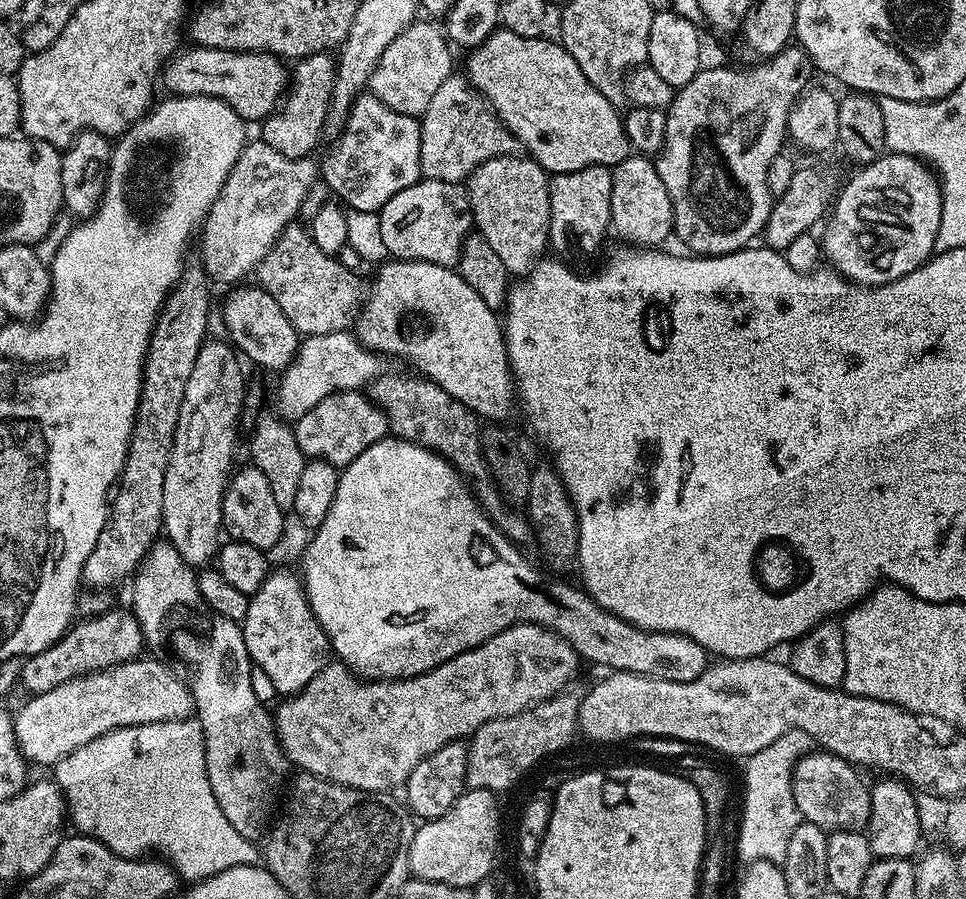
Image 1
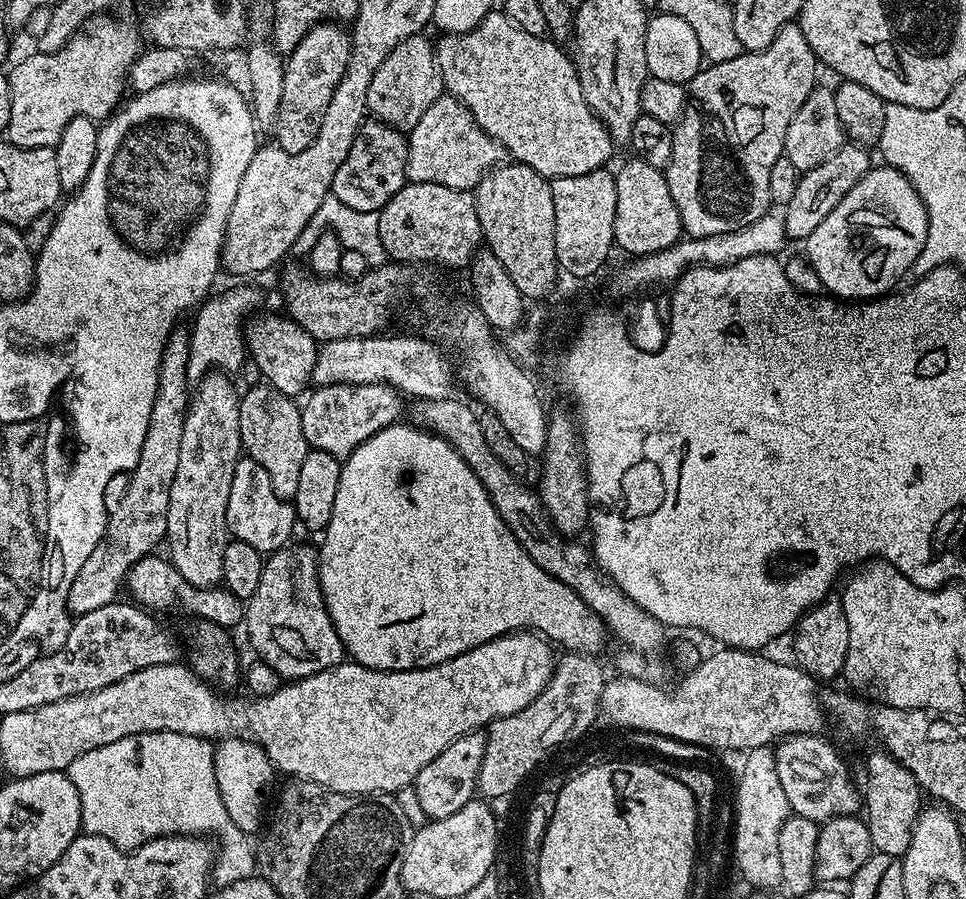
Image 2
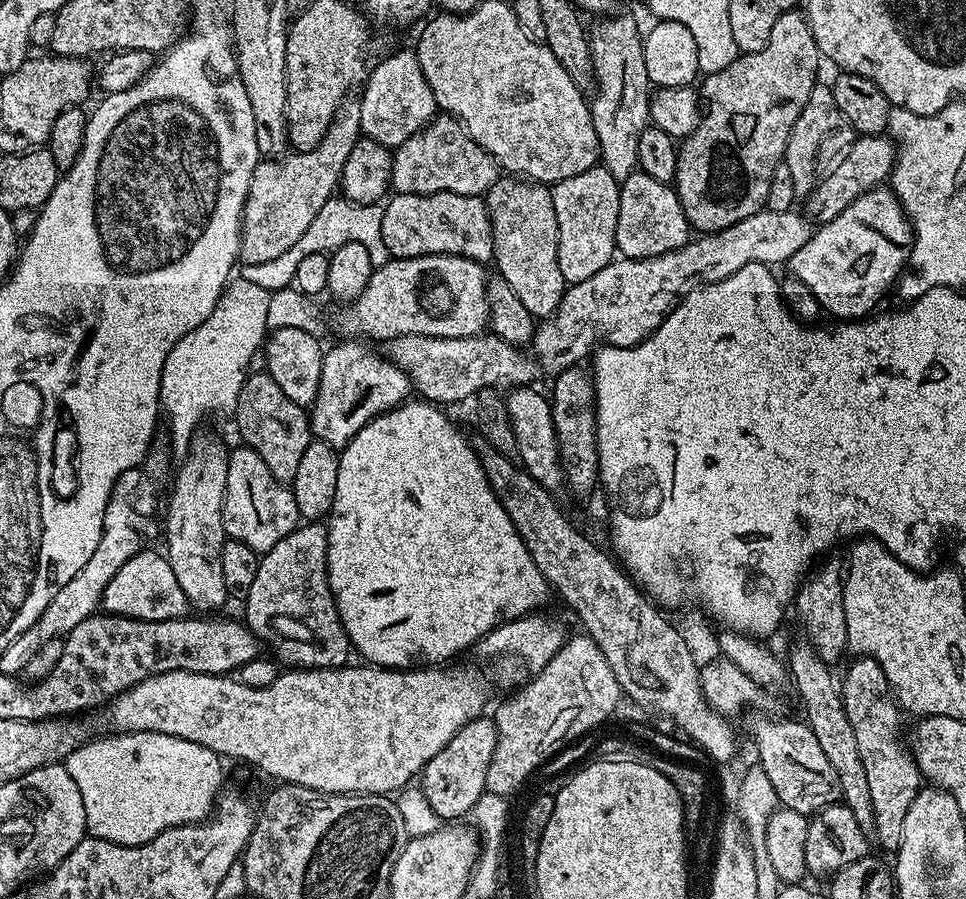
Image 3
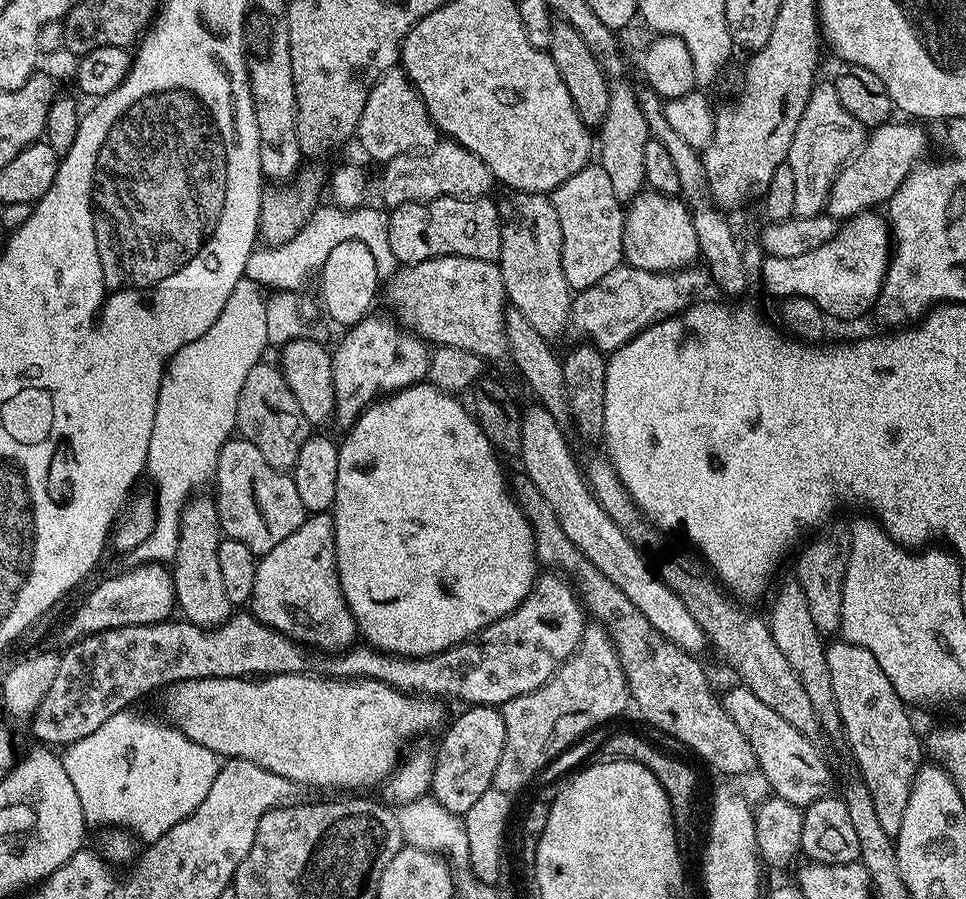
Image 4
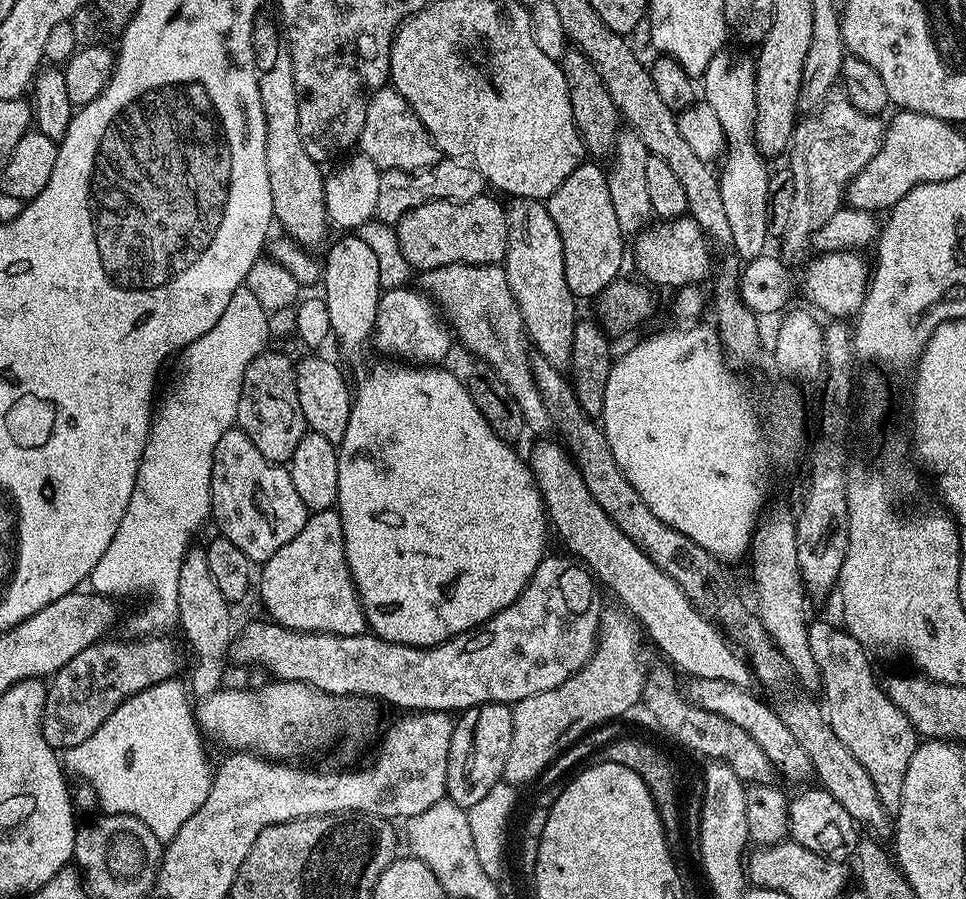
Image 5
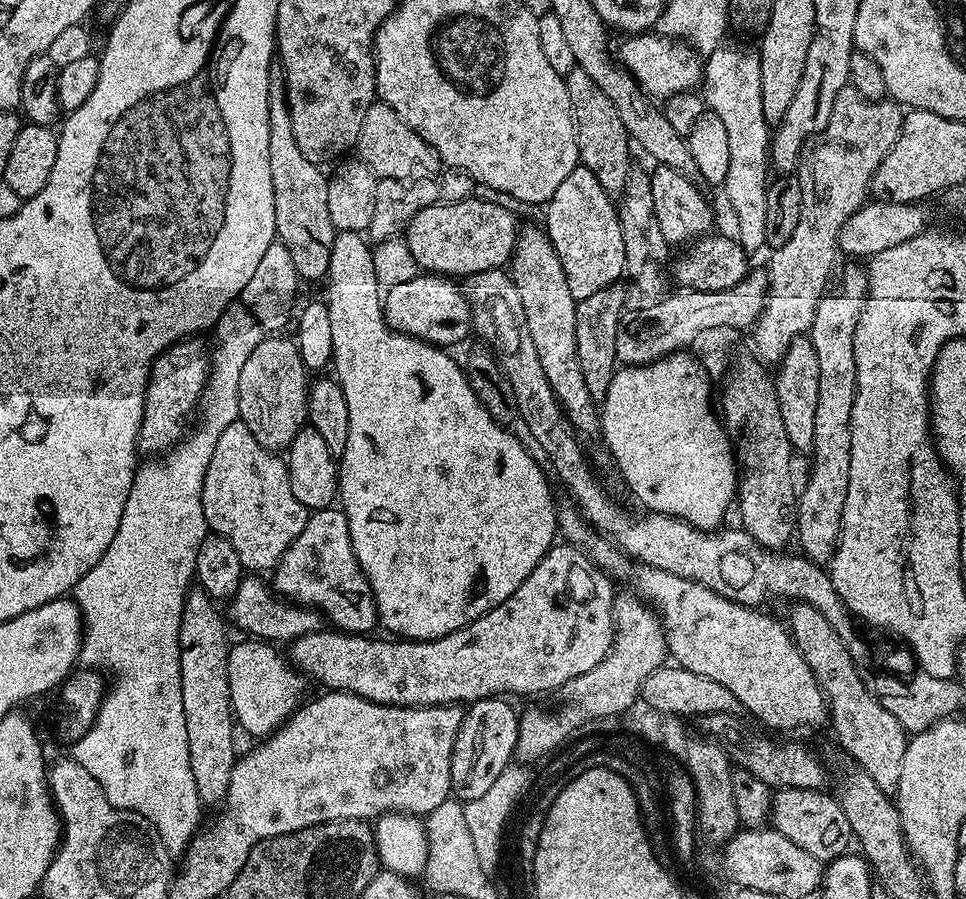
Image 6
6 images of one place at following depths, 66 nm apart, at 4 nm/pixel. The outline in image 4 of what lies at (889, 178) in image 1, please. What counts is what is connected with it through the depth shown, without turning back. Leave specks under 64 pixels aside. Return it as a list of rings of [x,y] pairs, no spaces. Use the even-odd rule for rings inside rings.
[[[879,211],[859,212],[851,220],[839,225],[838,231],[830,242],[810,250],[806,254],[794,254],[794,258],[768,256],[758,273],[758,280],[772,296],[785,298],[788,296],[805,296],[812,299],[828,318],[837,316],[840,320],[856,320],[863,312],[871,313],[880,299],[880,291],[884,285],[884,275],[888,273],[890,259],[890,225]]]

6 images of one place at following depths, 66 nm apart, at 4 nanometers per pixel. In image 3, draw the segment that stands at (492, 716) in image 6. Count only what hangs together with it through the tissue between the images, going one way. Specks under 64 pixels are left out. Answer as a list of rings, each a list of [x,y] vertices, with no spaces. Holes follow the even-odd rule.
[[[482,715],[476,720],[466,722],[418,777],[418,785],[424,792],[426,801],[437,812],[441,821],[456,822],[467,817],[472,811],[474,802],[486,791],[486,770],[490,770],[490,758],[494,758],[494,746],[498,742],[498,730],[495,719]]]

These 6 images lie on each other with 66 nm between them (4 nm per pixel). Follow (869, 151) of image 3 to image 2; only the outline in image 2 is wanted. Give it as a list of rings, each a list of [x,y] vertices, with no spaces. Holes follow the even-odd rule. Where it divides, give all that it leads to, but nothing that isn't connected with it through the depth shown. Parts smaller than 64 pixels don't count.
[[[845,143],[844,148],[834,154],[834,158],[826,158],[822,166],[814,166],[814,170],[801,175],[794,198],[790,198],[782,212],[785,237],[792,239],[793,236],[800,242],[807,241],[808,235],[822,223],[822,218],[826,218],[826,214],[830,214],[830,210],[834,210],[834,206],[838,206],[838,202],[842,202],[842,198],[846,198],[846,194],[850,194],[850,190],[854,190],[868,169],[873,167],[874,160],[868,157],[868,152],[867,147]]]

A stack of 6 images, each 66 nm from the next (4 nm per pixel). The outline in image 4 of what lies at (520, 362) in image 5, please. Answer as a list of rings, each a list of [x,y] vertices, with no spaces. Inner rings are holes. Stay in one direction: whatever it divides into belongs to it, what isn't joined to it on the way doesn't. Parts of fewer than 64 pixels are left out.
[[[439,256],[430,258],[426,262],[397,267],[395,274],[387,277],[386,288],[387,284],[388,304],[393,308],[391,311],[395,319],[405,328],[415,332],[422,340],[445,348],[462,348],[467,352],[473,352],[485,362],[500,360],[503,356],[505,359],[509,355],[504,321],[506,297],[497,261],[461,256]]]

